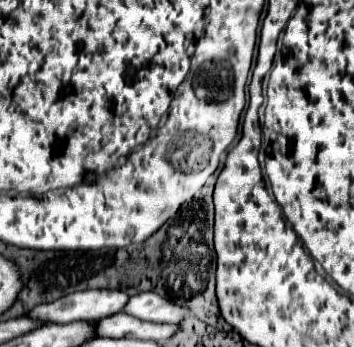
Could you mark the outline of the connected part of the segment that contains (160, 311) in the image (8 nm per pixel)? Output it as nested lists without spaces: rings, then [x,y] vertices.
[[[142,292],[130,298],[130,302],[126,304],[124,312],[138,316],[142,320],[150,320],[150,322],[166,322],[166,324],[180,324],[184,320],[184,316],[188,314],[186,308],[172,304],[170,300],[162,298],[156,292]]]

